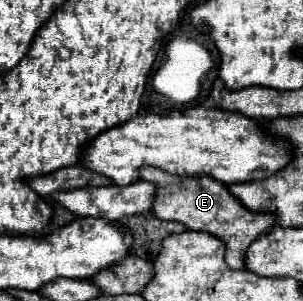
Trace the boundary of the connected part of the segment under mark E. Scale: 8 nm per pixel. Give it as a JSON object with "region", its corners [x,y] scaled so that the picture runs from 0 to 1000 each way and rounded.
{"region":[[[472,555],[465,561],[472,601],[505,601],[518,615],[505,714],[545,734],[591,734],[637,767],[677,767],[749,814],[743,867],[762,894],[809,894],[809,847],[835,794],[861,774],[881,774],[908,748],[908,708],[835,708],[809,694],[809,681],[782,674],[782,661],[756,641],[749,615],[690,588],[571,588],[571,575],[545,575],[518,555]]]}

